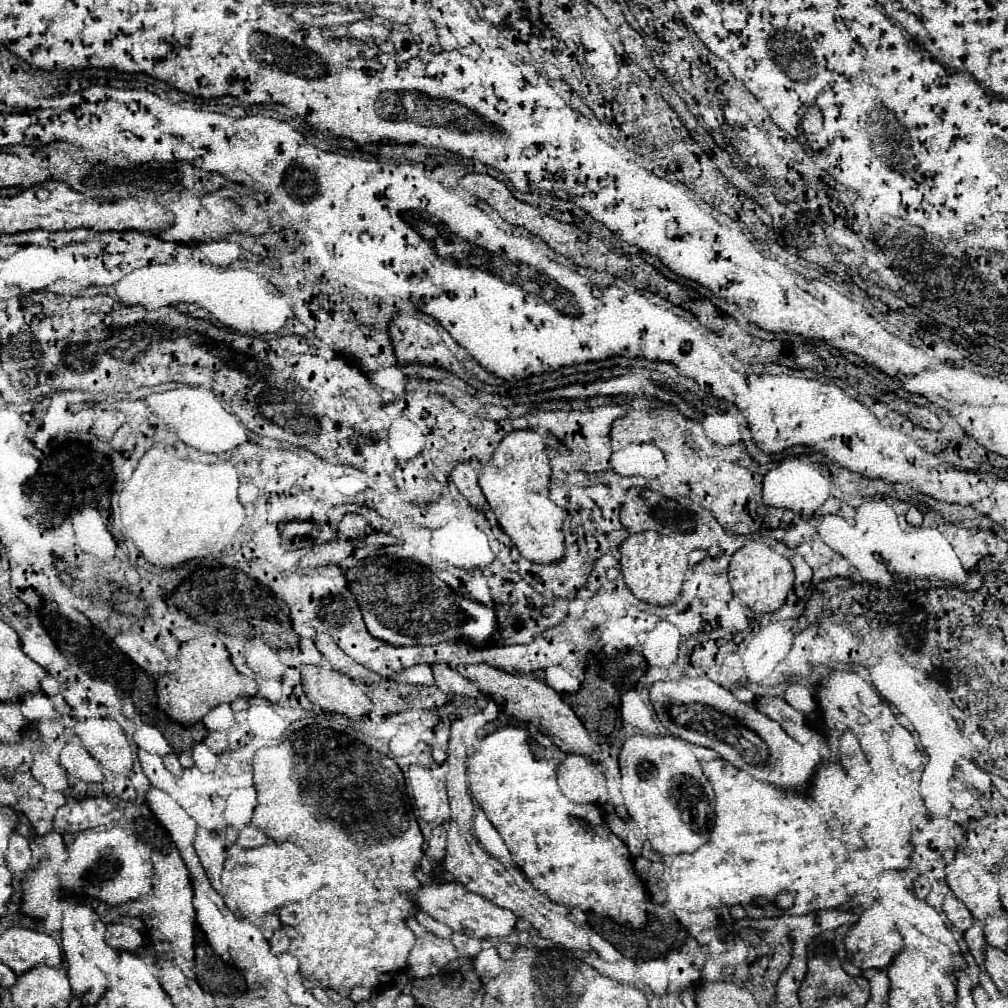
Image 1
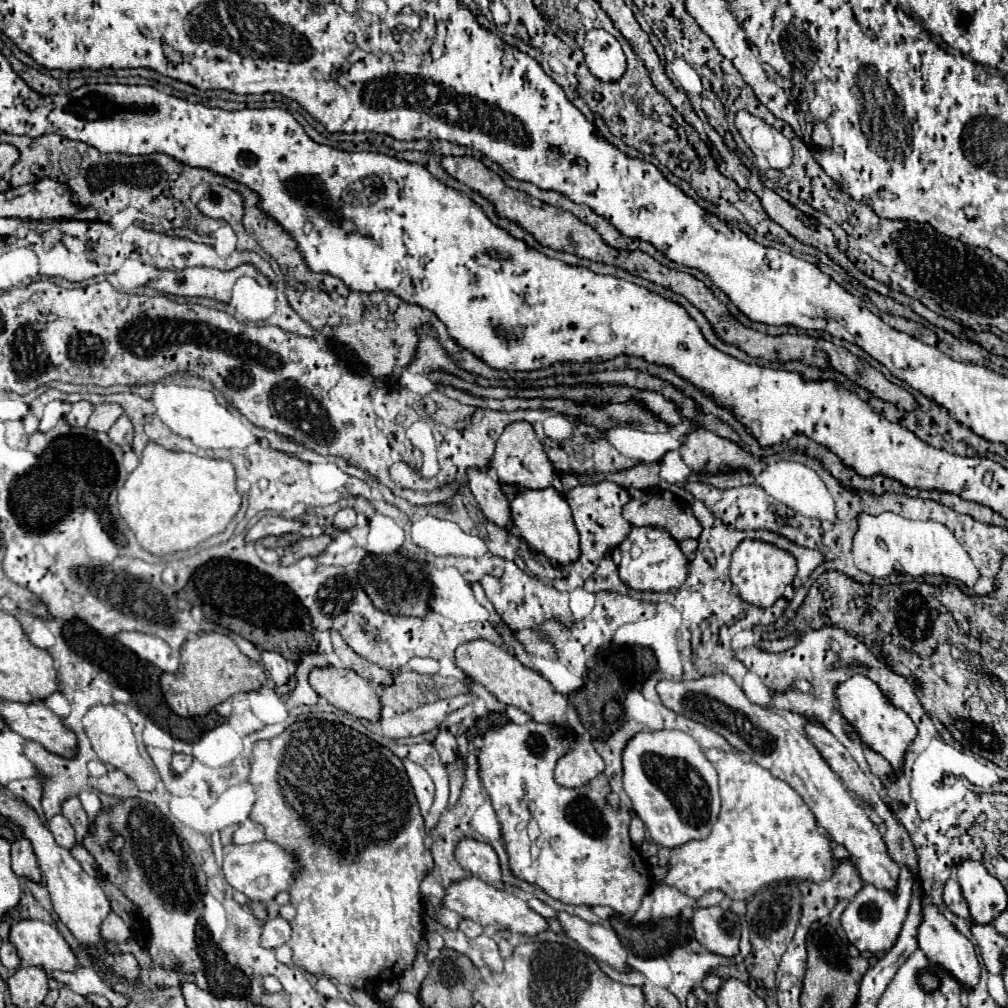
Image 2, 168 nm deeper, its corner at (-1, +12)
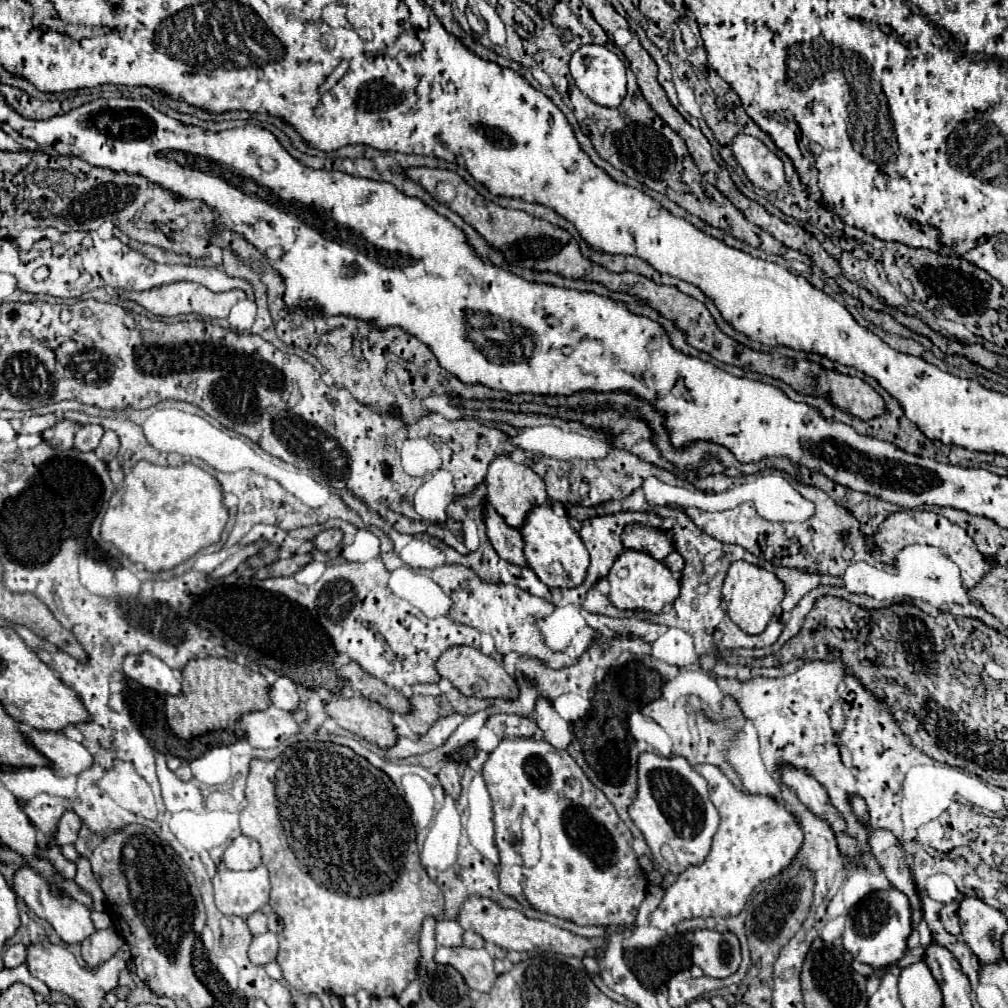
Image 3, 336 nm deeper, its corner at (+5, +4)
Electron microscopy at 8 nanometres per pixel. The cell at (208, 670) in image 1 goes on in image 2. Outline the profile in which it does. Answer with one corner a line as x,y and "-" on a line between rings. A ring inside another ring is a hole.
203,632
195,640
187,640
181,646
181,664
175,674
163,672
161,674
161,690
169,704
169,708
183,716
203,716
227,696
235,692
249,692
261,688
265,682
265,670
243,656
237,644
221,634
221,632

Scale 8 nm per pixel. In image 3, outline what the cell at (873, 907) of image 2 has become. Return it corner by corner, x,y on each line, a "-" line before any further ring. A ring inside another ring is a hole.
889,888
869,894
849,910
843,932
843,946
857,962
869,964
873,968
887,968
905,956
911,932
911,904
903,892
899,892
897,888

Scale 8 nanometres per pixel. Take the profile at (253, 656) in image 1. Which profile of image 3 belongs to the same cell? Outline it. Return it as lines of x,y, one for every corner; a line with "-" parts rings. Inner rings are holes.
285,676
277,678
277,682
271,686
269,698
271,698
273,706
277,706
277,708
281,708
285,712
295,712
299,708
299,704
301,704
295,682
285,678

